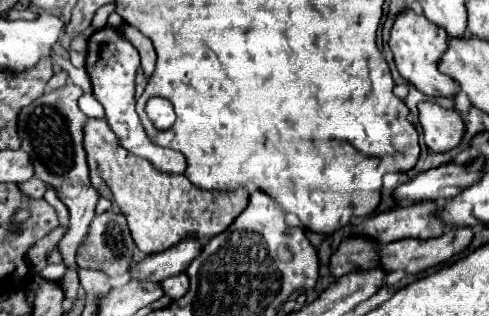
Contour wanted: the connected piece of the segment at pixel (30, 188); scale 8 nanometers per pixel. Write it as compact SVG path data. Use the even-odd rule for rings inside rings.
M32 177L32 179L26 181L26 183L22 183L24 195L28 195L28 197L32 197L32 199L42 197L42 195L46 193L46 189L48 189L48 185L44 185L44 183L42 183L40 179L36 179L36 177Z

